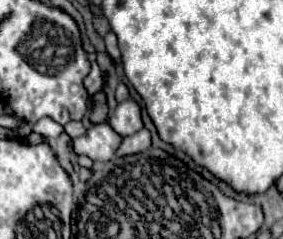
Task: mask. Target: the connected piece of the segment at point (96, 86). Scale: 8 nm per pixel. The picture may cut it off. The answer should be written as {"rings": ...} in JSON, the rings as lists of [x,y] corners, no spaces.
{"rings":[[[96,62],[92,63],[90,73],[84,79],[84,86],[90,96],[94,95],[103,85],[102,72]]]}

